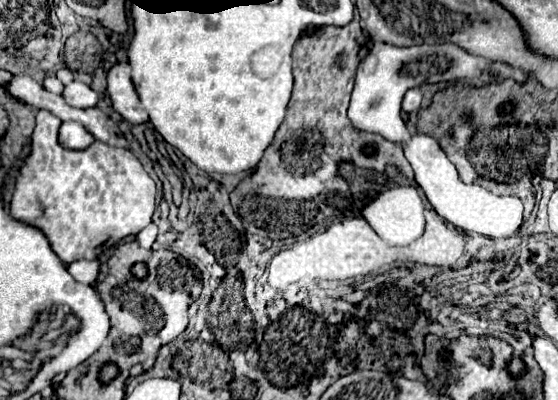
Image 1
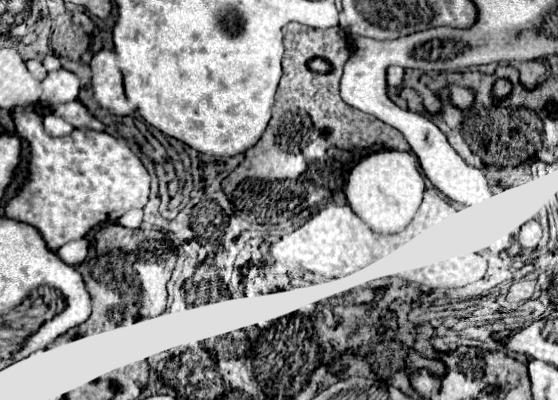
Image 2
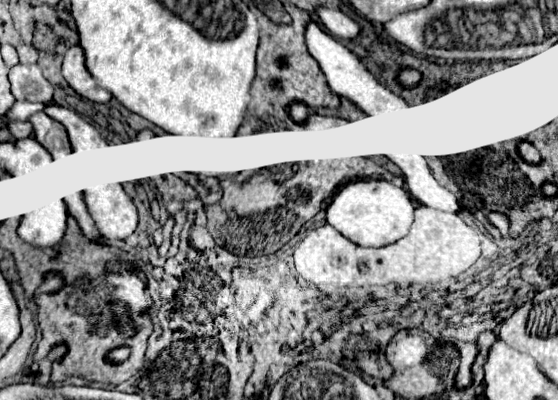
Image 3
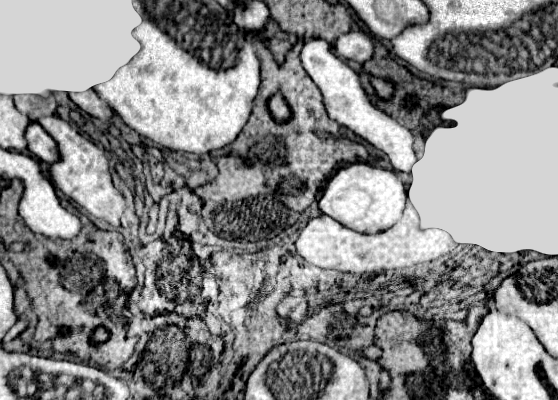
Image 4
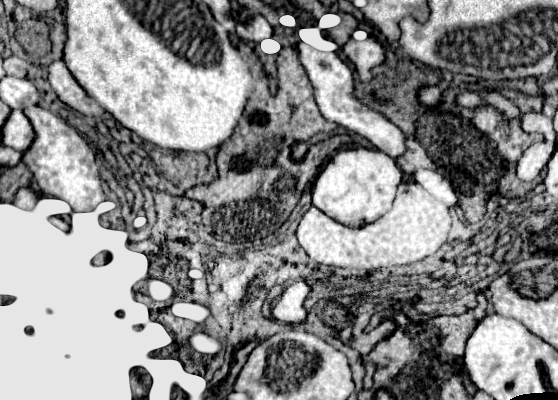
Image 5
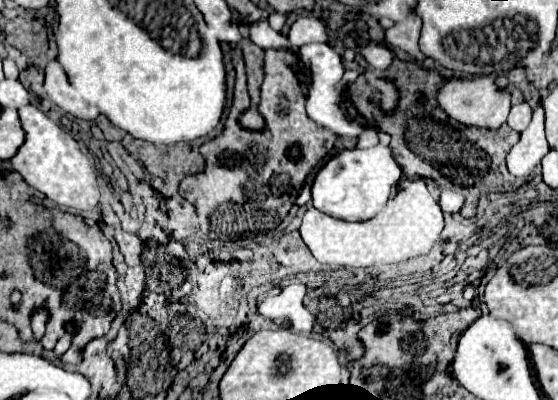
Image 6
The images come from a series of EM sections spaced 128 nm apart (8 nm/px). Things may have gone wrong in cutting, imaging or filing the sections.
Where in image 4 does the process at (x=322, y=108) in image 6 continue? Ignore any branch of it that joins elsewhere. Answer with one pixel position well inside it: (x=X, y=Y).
(x=347, y=104)

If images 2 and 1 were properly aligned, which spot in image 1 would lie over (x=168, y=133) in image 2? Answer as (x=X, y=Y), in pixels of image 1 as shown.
(x=166, y=142)

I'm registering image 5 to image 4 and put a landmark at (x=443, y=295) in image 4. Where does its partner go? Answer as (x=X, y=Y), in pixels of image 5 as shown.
(x=440, y=296)

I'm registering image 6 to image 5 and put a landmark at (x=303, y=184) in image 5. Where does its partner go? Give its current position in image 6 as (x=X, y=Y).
(x=304, y=187)

